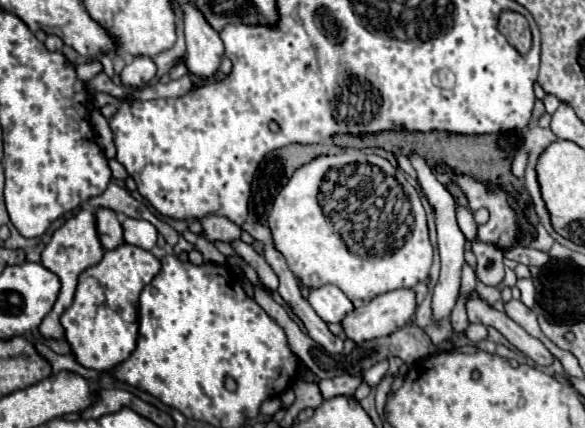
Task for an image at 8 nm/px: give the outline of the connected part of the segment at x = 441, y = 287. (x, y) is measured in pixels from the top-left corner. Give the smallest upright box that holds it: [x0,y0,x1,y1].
[409,154,465,322]

